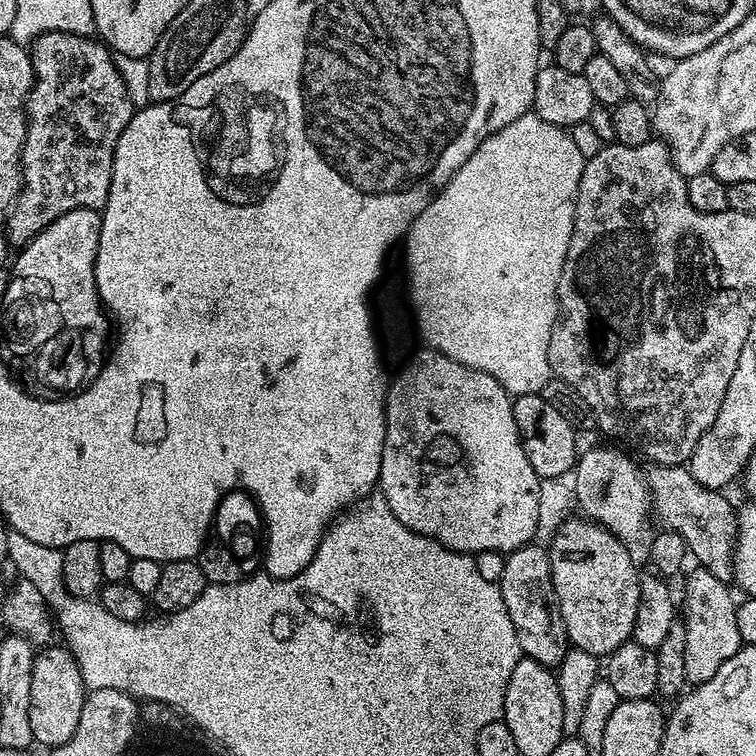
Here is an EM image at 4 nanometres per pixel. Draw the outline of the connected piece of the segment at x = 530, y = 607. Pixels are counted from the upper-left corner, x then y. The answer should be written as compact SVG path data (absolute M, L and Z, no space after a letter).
M524 544L507 553L506 570L502 570L499 582L500 593L502 602L506 602L510 622L514 622L521 653L529 660L556 670L559 669L562 658L566 658L570 645L567 636L564 635L560 610L556 607L548 549L544 546L539 548L538 544Z

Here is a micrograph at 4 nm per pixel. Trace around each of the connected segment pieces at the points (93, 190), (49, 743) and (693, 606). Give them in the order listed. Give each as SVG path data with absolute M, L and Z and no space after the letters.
M42 32L31 45L30 55L36 79L26 105L28 129L20 155L20 193L6 221L8 243L12 246L29 244L50 222L65 219L70 210L102 210L106 206L116 143L134 111L120 65L108 45L99 39L69 32Z
M44 646L35 653L33 674L30 678L30 729L37 745L45 744L48 750L62 742L70 742L70 734L78 730L86 689L78 670L78 662L67 647Z
M696 566L693 569L684 584L682 623L686 630L686 678L689 685L695 686L710 682L710 678L714 678L714 674L718 674L718 670L740 651L742 641L738 634L738 600L732 597L733 589L705 568Z

